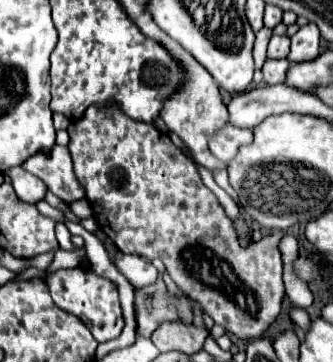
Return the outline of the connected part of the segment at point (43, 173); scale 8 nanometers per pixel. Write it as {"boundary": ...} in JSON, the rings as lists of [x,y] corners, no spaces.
{"boundary":[[[56,144],[50,154],[34,154],[34,158],[30,158],[30,162],[26,162],[26,166],[22,168],[36,174],[60,200],[68,204],[86,198],[84,188],[74,176],[70,152],[64,146]]]}

